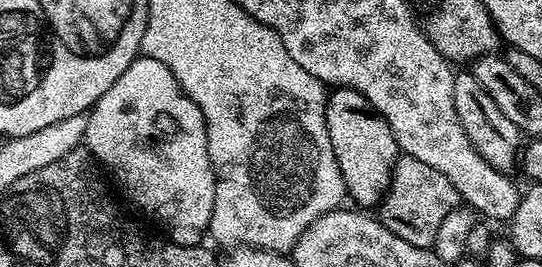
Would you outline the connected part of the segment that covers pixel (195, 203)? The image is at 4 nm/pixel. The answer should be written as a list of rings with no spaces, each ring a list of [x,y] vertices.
[[[143,54],[136,57],[134,62],[130,62],[130,66],[126,66],[126,70],[122,74],[122,78],[118,78],[118,82],[114,82],[114,86],[110,86],[110,90],[106,90],[106,94],[102,94],[102,98],[98,98],[98,102],[93,104],[87,113],[88,121],[86,122],[86,132],[84,144],[87,151],[96,157],[97,161],[103,167],[108,167],[112,171],[114,179],[120,183],[120,188],[145,212],[148,216],[156,216],[158,223],[164,227],[163,235],[171,240],[174,244],[182,246],[197,247],[201,243],[200,240],[206,236],[208,227],[210,226],[210,218],[214,210],[214,190],[216,189],[216,175],[212,169],[210,162],[210,150],[208,149],[208,139],[206,138],[206,122],[202,118],[202,110],[198,110],[198,106],[189,96],[184,93],[182,86],[178,86],[178,82],[174,78],[174,74],[170,74],[170,70],[166,66],[162,66],[162,62],[158,62],[154,58]]]

